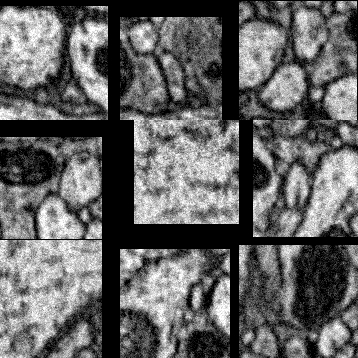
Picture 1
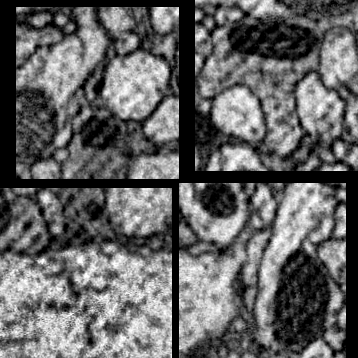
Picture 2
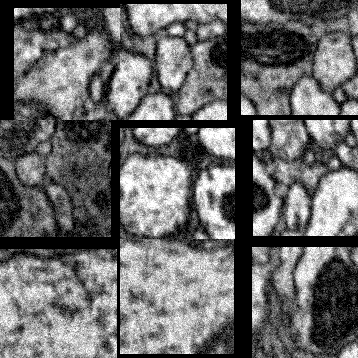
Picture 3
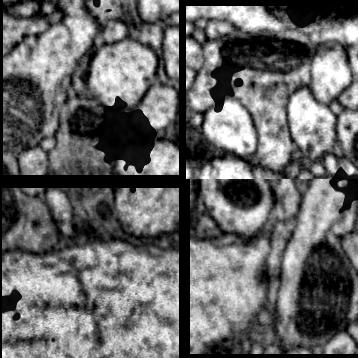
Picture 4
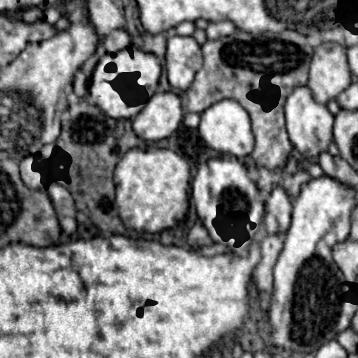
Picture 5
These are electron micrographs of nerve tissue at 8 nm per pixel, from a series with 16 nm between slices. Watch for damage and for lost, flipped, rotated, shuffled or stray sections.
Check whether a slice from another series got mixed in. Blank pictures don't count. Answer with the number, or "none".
none

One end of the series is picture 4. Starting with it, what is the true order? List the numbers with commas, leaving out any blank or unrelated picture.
4, 2, 5, 3, 1

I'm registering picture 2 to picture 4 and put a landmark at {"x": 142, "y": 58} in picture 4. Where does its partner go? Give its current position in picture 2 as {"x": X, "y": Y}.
{"x": 155, "y": 69}

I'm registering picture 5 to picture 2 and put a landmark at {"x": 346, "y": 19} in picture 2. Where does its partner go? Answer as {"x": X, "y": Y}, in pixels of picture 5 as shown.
{"x": 337, "y": 35}

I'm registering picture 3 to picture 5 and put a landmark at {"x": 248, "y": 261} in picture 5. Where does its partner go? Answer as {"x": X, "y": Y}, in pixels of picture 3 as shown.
{"x": 268, "y": 265}

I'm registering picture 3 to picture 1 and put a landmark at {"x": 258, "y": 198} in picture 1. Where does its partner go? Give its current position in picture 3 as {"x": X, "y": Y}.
{"x": 258, "y": 222}

